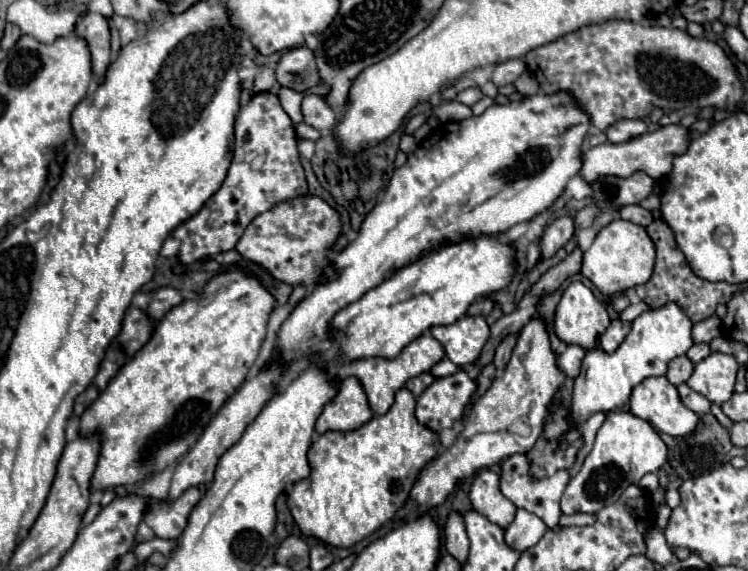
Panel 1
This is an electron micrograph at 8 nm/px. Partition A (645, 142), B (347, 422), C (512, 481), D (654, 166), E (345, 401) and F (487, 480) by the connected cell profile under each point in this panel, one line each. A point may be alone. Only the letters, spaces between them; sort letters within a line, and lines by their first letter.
A D
B E
C
F

